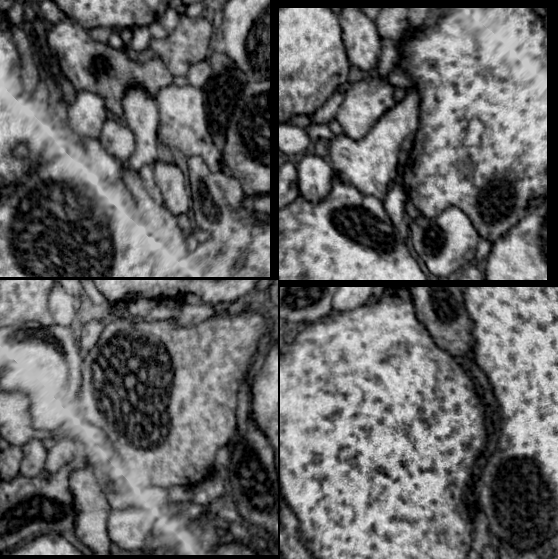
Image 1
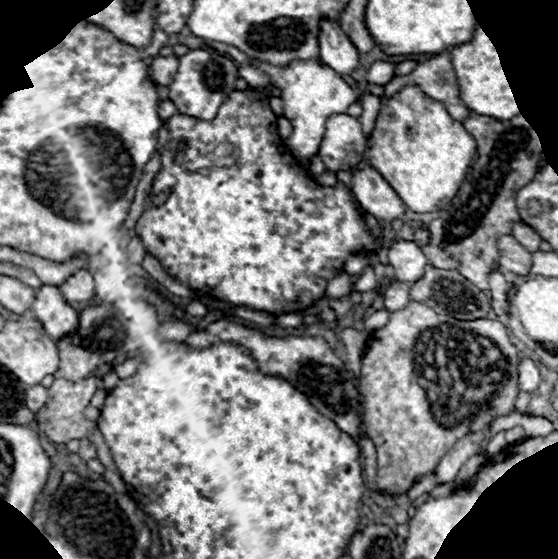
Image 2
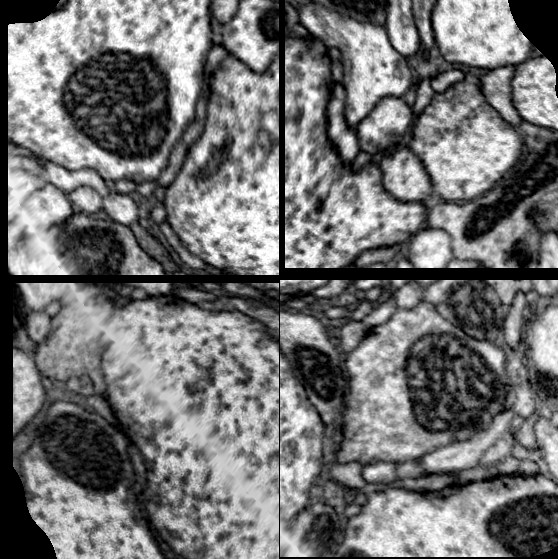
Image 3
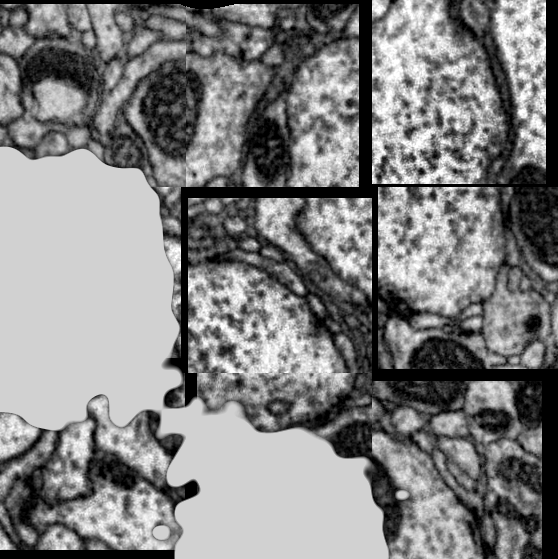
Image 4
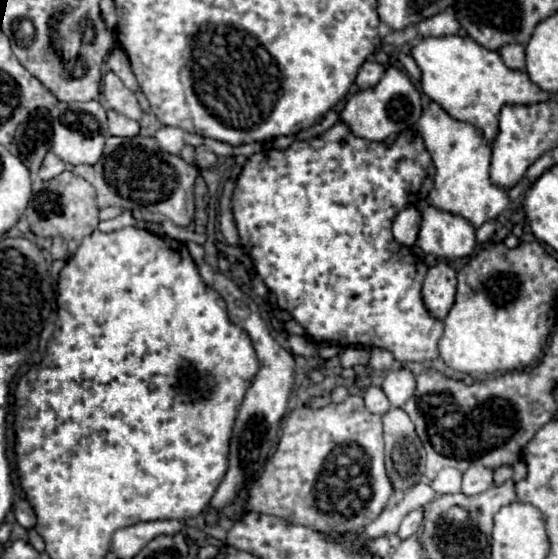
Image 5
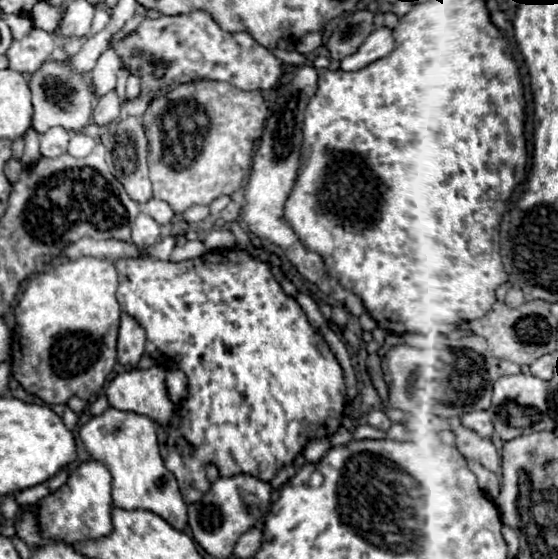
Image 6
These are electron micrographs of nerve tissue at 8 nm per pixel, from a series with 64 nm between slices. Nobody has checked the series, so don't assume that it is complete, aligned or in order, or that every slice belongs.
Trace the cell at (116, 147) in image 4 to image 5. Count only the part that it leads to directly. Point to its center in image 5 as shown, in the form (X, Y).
(404, 461)

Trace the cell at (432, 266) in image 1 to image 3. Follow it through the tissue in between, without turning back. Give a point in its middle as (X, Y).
(263, 24)

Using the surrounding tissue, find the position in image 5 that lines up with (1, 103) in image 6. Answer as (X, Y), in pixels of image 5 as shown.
(518, 537)

